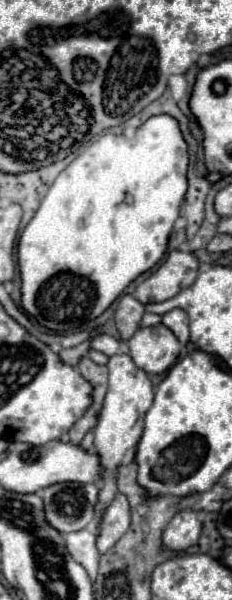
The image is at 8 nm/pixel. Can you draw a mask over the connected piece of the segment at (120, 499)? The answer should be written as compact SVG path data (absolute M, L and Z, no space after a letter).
M116 494L116 498L112 500L112 504L106 510L106 516L102 522L102 532L96 540L100 554L106 554L106 550L110 550L122 538L122 534L126 534L128 526L130 526L130 506L128 506L124 494Z

